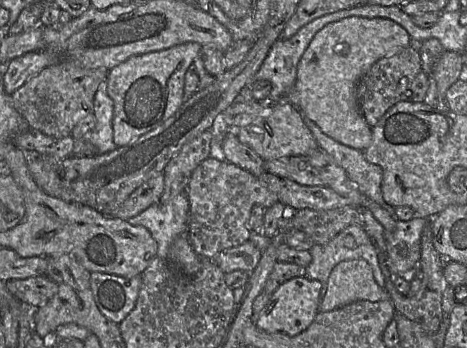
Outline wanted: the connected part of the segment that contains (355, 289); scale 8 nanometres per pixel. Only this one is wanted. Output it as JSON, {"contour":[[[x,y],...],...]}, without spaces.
{"contour":[[[343,261],[337,264],[330,274],[319,311],[333,311],[356,301],[383,300],[389,300],[389,295],[385,288],[376,283],[373,270],[367,261]]]}

